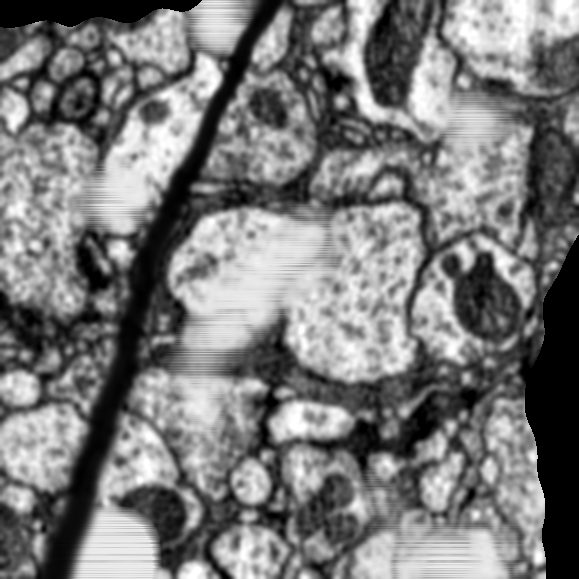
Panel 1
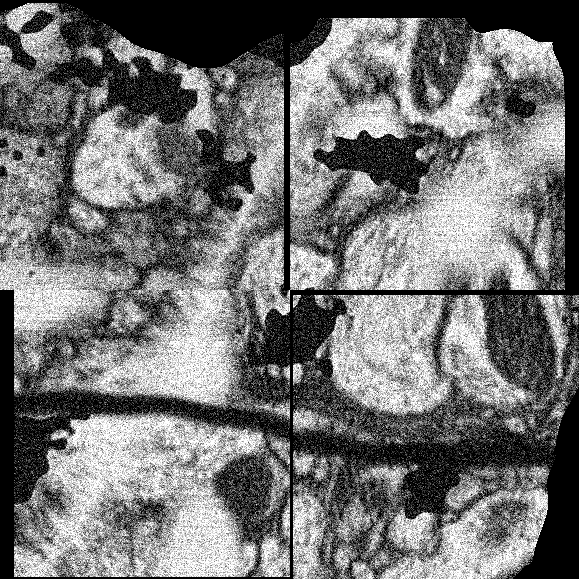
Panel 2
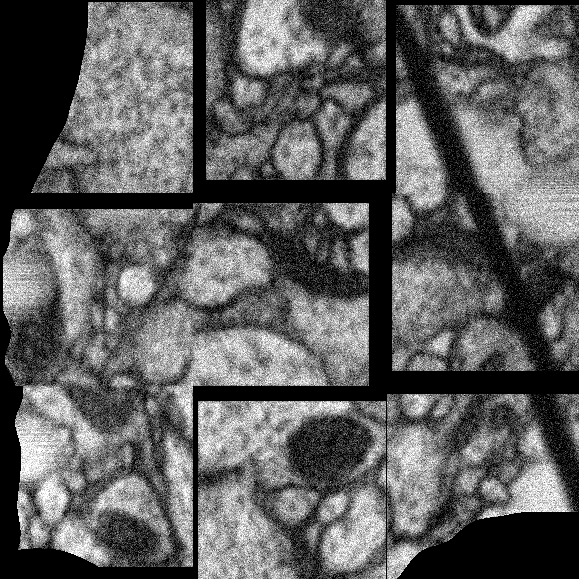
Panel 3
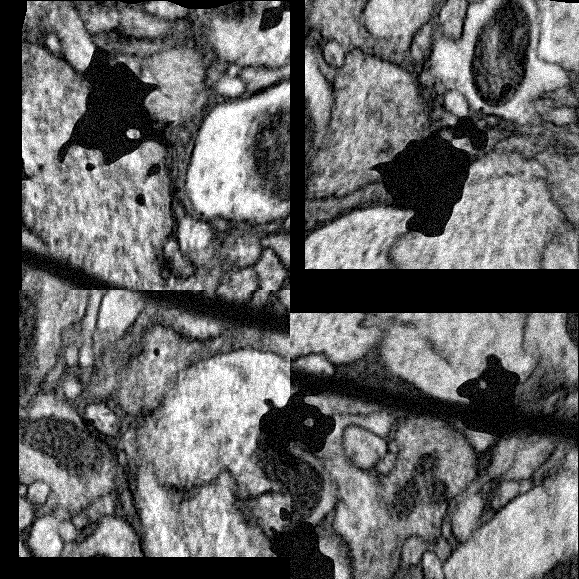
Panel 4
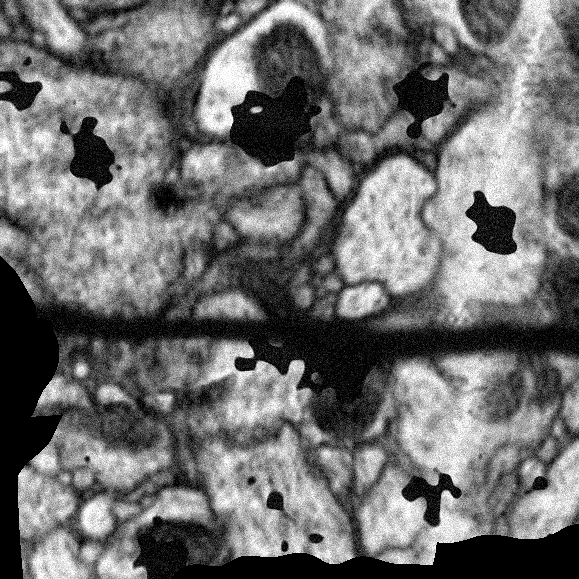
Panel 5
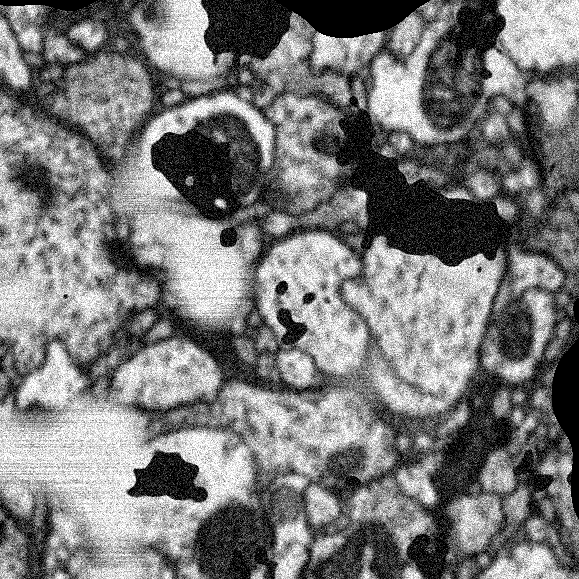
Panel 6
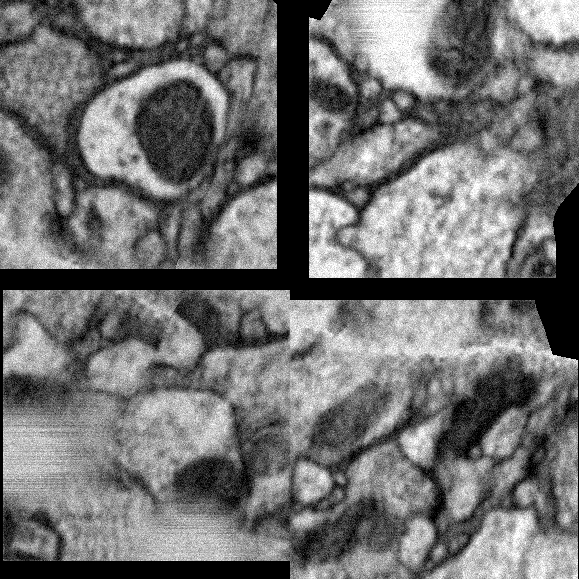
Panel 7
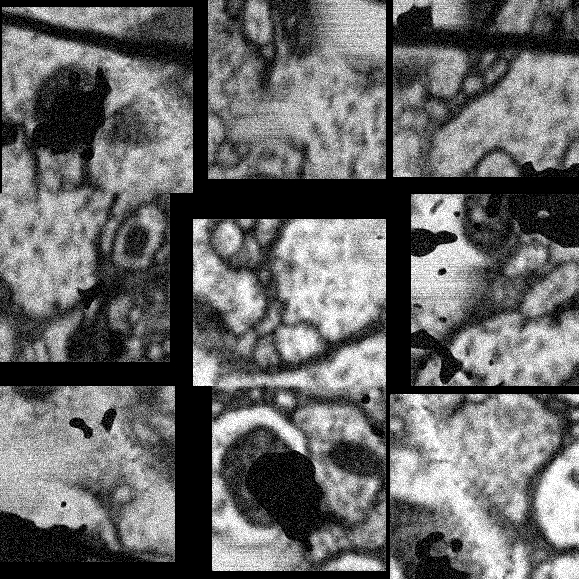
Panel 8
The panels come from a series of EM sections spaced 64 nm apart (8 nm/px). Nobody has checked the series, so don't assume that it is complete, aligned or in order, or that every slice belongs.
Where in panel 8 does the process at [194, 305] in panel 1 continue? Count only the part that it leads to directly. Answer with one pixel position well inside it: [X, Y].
[319, 275]

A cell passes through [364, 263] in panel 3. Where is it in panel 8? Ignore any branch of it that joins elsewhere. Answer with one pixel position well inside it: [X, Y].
[295, 344]

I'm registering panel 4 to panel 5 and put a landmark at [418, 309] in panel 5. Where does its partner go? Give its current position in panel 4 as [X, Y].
[366, 376]

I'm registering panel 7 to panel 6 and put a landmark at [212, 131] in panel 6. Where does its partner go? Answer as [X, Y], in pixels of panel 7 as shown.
[160, 102]

